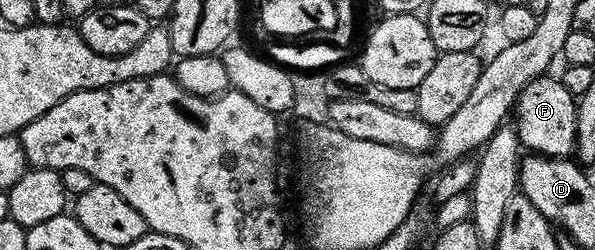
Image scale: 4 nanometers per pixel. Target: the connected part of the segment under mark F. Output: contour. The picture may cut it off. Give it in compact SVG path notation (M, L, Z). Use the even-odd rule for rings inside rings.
M544 75L533 79L521 91L513 110L513 128L524 150L541 157L570 158L575 152L577 99L565 91L558 76Z

